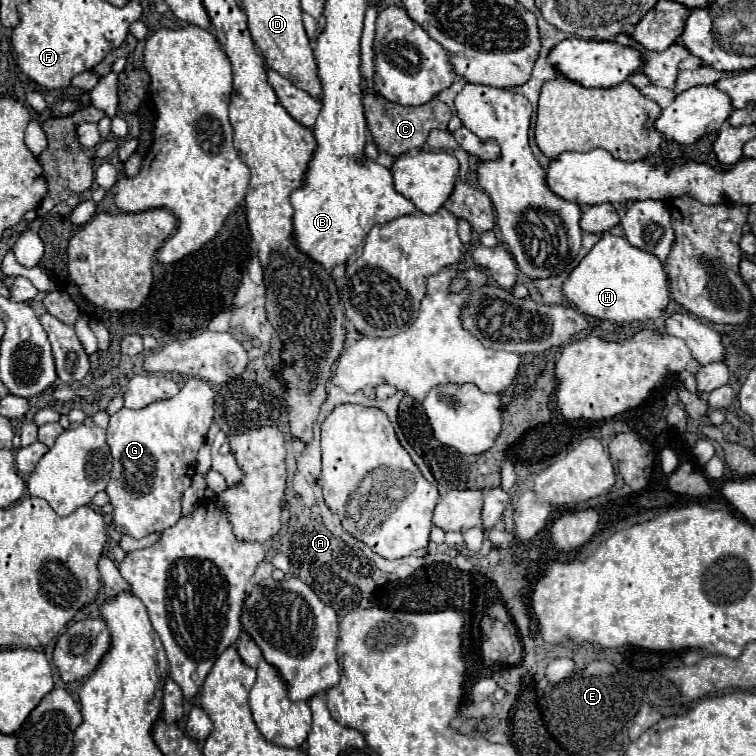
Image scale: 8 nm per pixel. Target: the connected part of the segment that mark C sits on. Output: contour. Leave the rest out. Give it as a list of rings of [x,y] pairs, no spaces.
[[[364,94],[364,114],[366,114],[366,122],[370,128],[370,134],[374,138],[374,142],[378,144],[378,148],[390,156],[400,156],[406,154],[410,150],[420,150],[426,146],[428,136],[432,130],[446,130],[448,122],[452,118],[450,108],[440,102],[438,98],[430,100],[428,104],[422,106],[402,106],[402,104],[392,104],[388,100],[384,100],[380,94]]]

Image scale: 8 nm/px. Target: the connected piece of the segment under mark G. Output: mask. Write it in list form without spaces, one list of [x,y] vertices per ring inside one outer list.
[[[196,378],[188,380],[174,398],[158,400],[140,410],[122,408],[114,416],[110,416],[108,446],[112,450],[114,468],[112,478],[106,486],[106,494],[110,496],[110,504],[114,506],[112,520],[120,534],[128,534],[132,538],[144,538],[152,532],[162,532],[178,522],[178,518],[182,516],[180,496],[190,486],[196,468],[196,454],[206,440],[212,416],[214,416],[214,392],[206,382]]]

